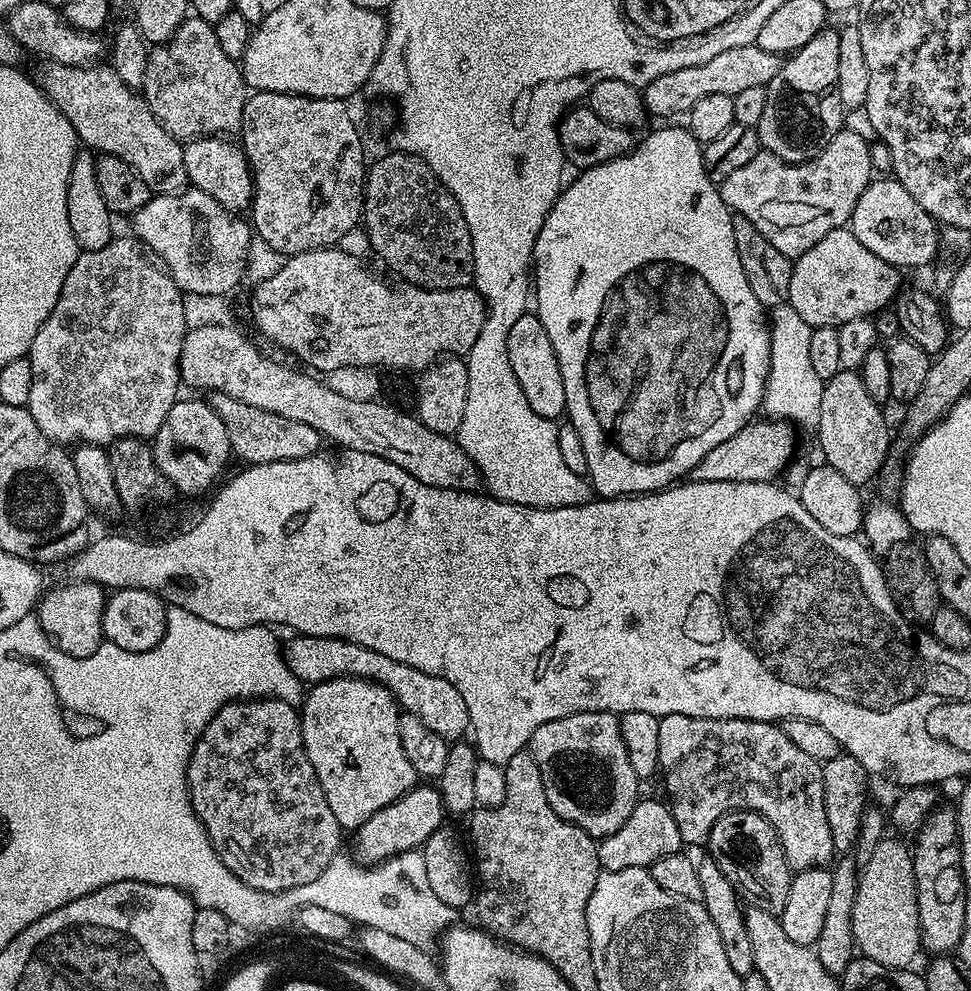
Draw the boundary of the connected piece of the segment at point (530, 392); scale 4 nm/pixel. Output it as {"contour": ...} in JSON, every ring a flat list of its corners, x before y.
{"contour":[[525,314,514,322,510,338,506,338,506,354,510,354,514,378,518,378,518,386,522,386,526,402,530,402,530,410,547,420,559,421,566,412,566,386,562,386,562,370,554,346,550,346,550,334,546,334,546,326,542,326,537,316]]}

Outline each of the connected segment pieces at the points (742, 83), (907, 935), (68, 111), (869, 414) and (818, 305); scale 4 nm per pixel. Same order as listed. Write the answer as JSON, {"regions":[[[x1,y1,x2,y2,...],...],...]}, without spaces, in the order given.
{"regions":[[[757,44,737,46,734,50,725,50,710,58,710,62,702,62,700,66,690,66,673,73,662,74,642,90,645,109,652,115,674,116,686,114,695,102,706,98,706,94,726,94,734,97,742,90,753,86,765,86,778,74,781,57,762,50]],[[885,838,871,845,868,861,859,869,858,898,854,898,852,938,861,957,891,968,908,968,922,952,918,920,918,890,912,848]],[[40,62,34,71,34,79,43,92,51,98,54,106,62,110,62,114,74,126,77,141,88,148,93,148,93,153,105,156,117,156,122,162,129,164,134,171,146,182,146,186,153,194,165,196,171,192,182,192,188,184,188,175,184,165,184,144,167,132,154,118,150,106,144,101,143,95,118,76,116,71,107,63,100,62,95,66,68,66,66,64,53,64,51,62]],[[841,370,834,378,824,381,822,390,822,410,814,436,820,439,820,452,823,463,829,464,842,478,857,486,865,486,880,472,880,467,888,460,888,424,884,421,885,409,870,398,866,382,862,382,859,371]],[[845,226,830,230,826,238,814,242,810,250,795,257,792,273,790,274,790,294,788,303,798,310,798,315,814,328,839,328,840,325,850,322,850,318,873,317,877,311,889,307,895,301,901,291,901,269,896,268,890,262,878,258,878,254,870,254,858,238,854,238,851,227]]]}

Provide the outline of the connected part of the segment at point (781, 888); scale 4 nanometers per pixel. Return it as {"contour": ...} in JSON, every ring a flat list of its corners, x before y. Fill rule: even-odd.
{"contour":[[751,810,728,812,714,822,706,848,712,851,710,858,724,871,726,878,730,878,732,885,745,897,748,895,755,907,777,914,784,909,794,873,788,867,776,828,770,826,766,818]]}

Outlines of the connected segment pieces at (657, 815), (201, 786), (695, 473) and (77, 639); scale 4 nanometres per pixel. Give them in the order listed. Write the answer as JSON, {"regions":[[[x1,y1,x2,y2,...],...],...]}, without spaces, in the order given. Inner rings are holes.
{"regions":[[[663,799,637,800,630,818,614,830,614,834,603,837,597,843,598,862,603,871,630,870,631,868,651,869,658,858,666,858,666,854,674,854,685,847,682,834,678,834,678,822,674,822,674,814,668,809]],[[257,698,222,706,194,746,188,789,216,853,254,890,301,890,341,851,340,823,310,766,297,709,286,702]],[[775,418,753,419,742,430,738,430,738,434,726,438,726,442,714,446,714,450,710,450,710,454,706,454,706,458,702,458,702,462,694,468,690,474,691,481,702,482,769,482,777,479,776,475,783,473,788,465,793,463,796,452,796,435,797,429,793,427,789,421,778,420]],[[76,580,65,588,45,591,38,604,38,619,42,630,56,647,61,648,68,656,86,658,92,656,94,650,102,646,104,631,102,630,102,614,106,599,105,589,89,580]]]}

